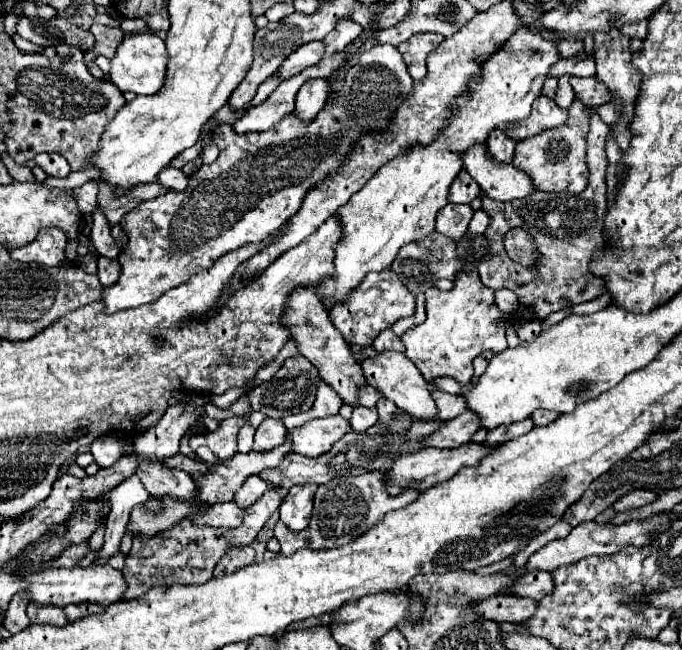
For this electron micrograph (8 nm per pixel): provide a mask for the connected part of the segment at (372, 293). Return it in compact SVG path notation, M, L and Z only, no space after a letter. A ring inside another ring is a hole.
M384 269L380 273L368 273L364 281L358 285L358 289L350 293L348 301L334 305L330 309L330 321L348 341L348 345L370 347L374 337L382 329L388 329L394 321L402 317L410 317L414 313L414 305L416 305L416 297L402 285L398 275L392 269Z

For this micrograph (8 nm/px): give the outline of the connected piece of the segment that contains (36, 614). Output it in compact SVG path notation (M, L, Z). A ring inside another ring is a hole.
M28 605L28 617L32 623L38 625L66 625L66 615L64 609L54 609L50 605Z

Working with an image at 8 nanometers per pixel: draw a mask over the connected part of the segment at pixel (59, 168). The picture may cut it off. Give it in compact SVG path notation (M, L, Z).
M42 153L42 155L34 157L34 161L36 161L36 165L40 165L52 177L62 177L64 179L72 171L70 165L66 163L66 159L58 153Z

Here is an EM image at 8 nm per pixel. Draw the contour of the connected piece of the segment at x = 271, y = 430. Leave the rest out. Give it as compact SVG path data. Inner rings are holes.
M264 419L260 427L256 429L254 437L254 449L274 449L284 443L286 437L286 427L280 419Z

